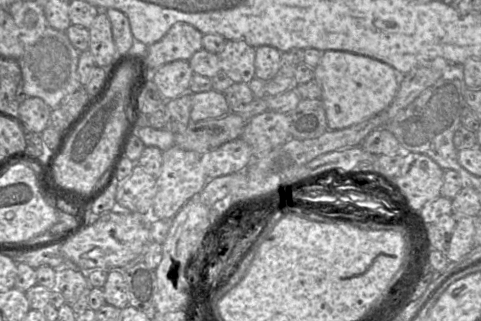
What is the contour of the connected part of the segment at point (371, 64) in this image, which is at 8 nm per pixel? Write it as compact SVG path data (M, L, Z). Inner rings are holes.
M324 51L314 70L314 78L321 88L320 99L325 107L328 130L346 128L383 112L393 101L401 78L389 64L348 51Z

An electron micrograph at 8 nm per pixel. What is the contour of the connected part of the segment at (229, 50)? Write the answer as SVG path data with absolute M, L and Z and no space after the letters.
M228 40L224 50L218 54L221 71L230 77L234 83L249 83L255 78L255 54L256 48L244 41Z

